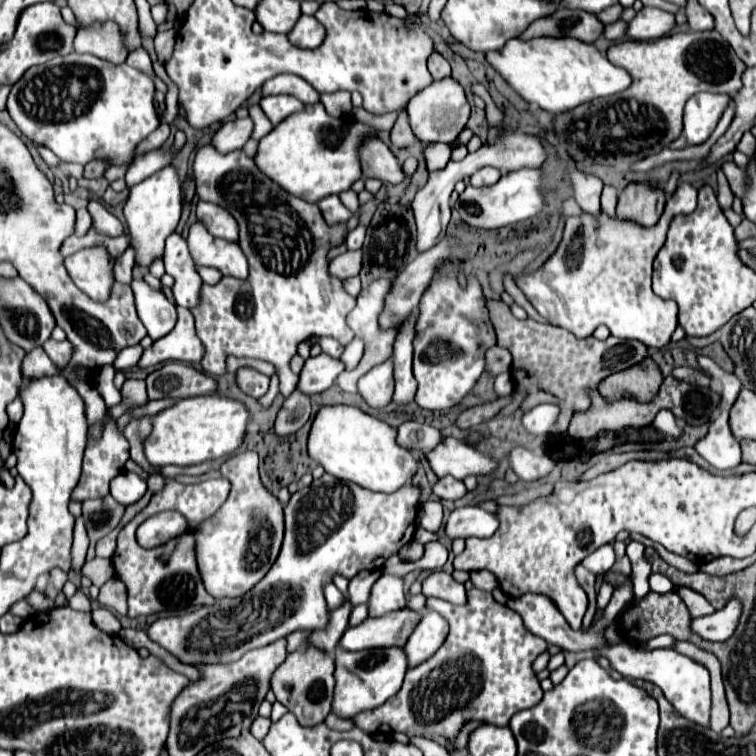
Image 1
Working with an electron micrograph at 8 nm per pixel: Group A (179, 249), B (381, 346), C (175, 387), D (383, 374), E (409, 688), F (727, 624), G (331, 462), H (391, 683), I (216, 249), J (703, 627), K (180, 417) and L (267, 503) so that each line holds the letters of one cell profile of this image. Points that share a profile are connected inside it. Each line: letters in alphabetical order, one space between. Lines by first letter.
A
B
C
D
E
F J
G
H
I
K
L

